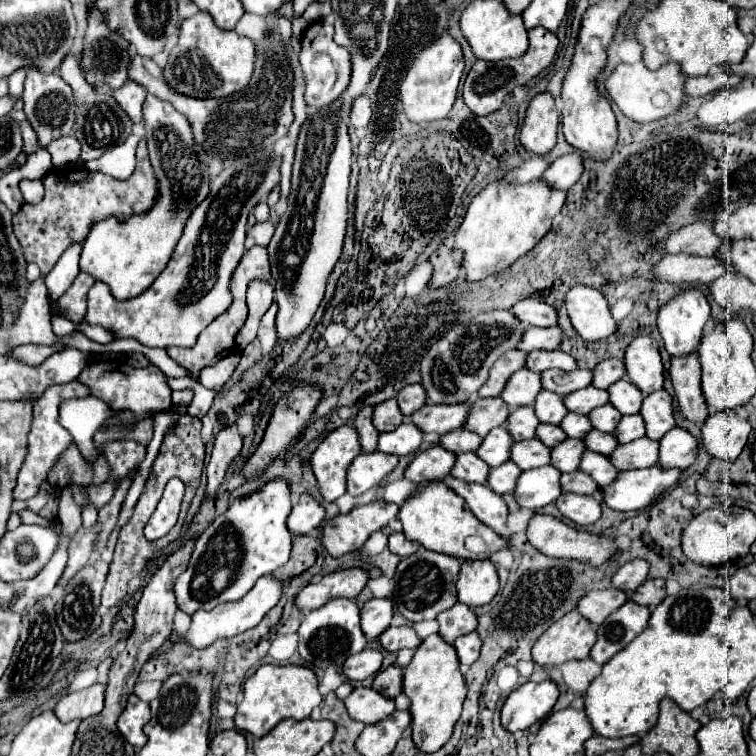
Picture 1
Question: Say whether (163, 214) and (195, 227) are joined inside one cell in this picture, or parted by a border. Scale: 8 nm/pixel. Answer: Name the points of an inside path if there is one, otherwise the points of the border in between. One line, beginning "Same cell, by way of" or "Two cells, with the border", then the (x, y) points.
Two cells, with the border (169, 259), (193, 209), (196, 209), (197, 205), (200, 205), (201, 201), (208, 197), (209, 190)

